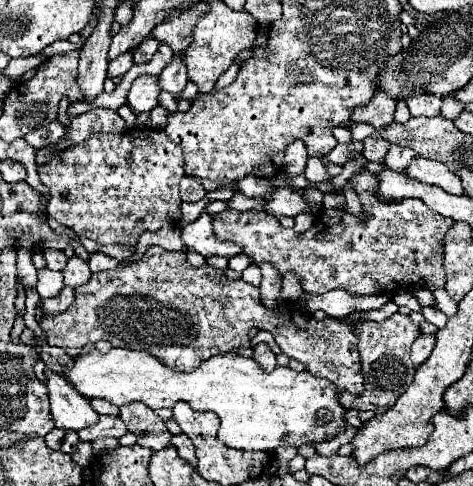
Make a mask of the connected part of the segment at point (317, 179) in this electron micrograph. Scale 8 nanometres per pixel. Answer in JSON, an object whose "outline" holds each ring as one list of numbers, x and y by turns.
{"outline":[[309,157,305,175,307,175,307,179,309,179,311,183,323,183,323,181,331,181,331,179,333,179,333,177,325,171,323,159,315,159,315,157]]}

